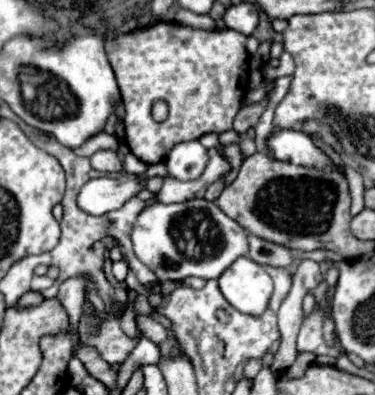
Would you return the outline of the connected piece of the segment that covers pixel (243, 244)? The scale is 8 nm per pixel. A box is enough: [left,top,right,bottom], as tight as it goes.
[132,198,248,282]

